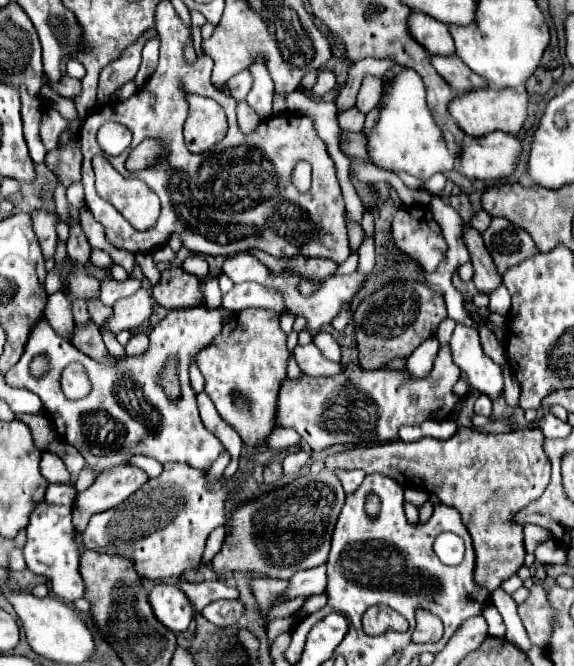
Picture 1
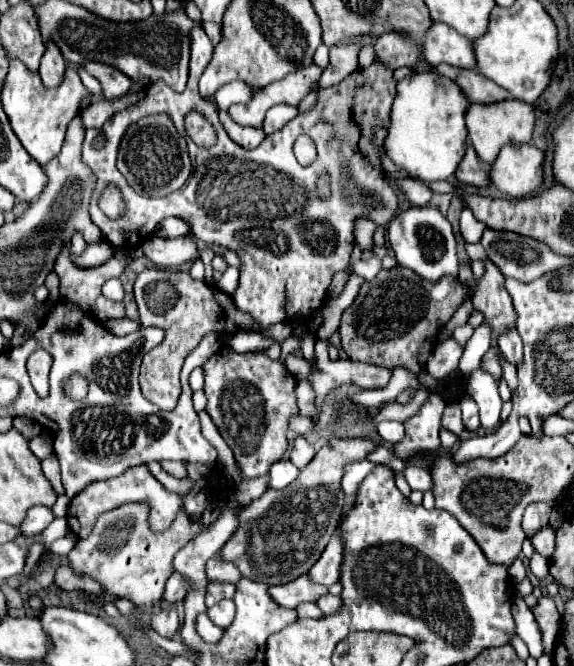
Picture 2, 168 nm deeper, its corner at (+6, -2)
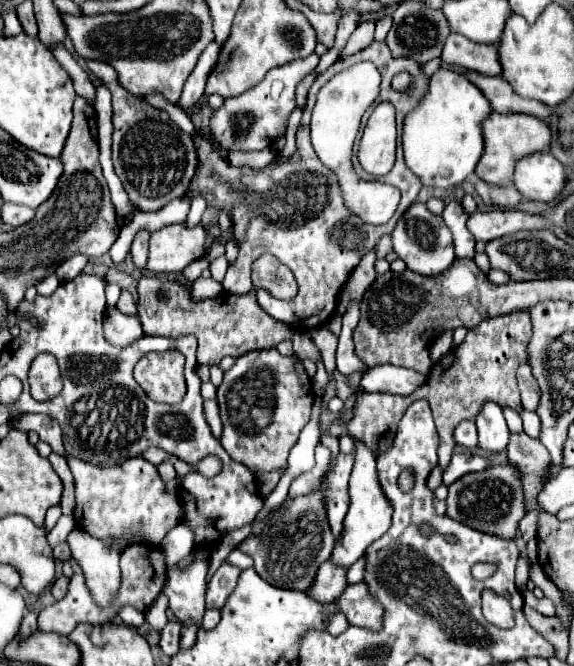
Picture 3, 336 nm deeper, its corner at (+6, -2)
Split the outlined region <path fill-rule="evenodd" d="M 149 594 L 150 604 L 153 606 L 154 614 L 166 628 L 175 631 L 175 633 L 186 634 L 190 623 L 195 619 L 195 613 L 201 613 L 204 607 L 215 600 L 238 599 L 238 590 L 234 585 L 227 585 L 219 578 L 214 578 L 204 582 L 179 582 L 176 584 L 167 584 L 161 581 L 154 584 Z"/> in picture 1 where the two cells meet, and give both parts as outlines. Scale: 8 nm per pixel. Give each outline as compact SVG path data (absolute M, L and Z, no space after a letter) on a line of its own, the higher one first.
M219 578L204 582L179 582L180 590L190 600L195 613L201 613L204 607L215 600L238 599L238 590L234 585L227 585Z
M161 581L154 584L151 591L149 601L158 620L169 630L186 634L188 626L195 619L195 610L179 585Z

